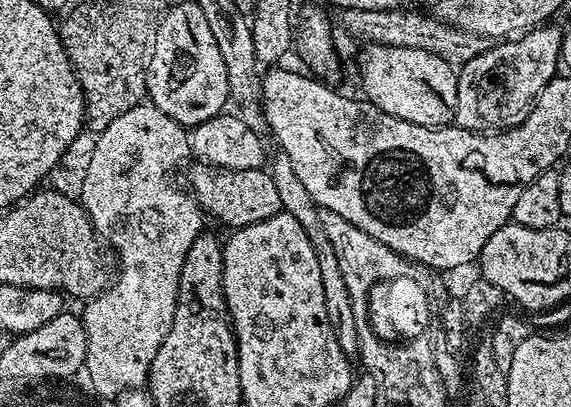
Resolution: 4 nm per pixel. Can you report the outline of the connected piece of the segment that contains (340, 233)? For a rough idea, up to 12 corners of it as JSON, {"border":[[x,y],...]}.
{"border":[[335,212],[320,222],[358,312],[356,330],[377,280],[416,270],[372,234]]}

